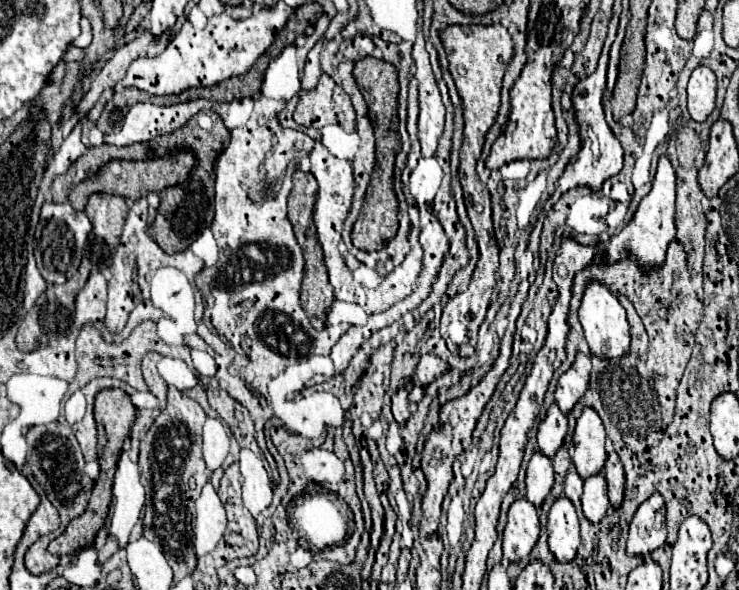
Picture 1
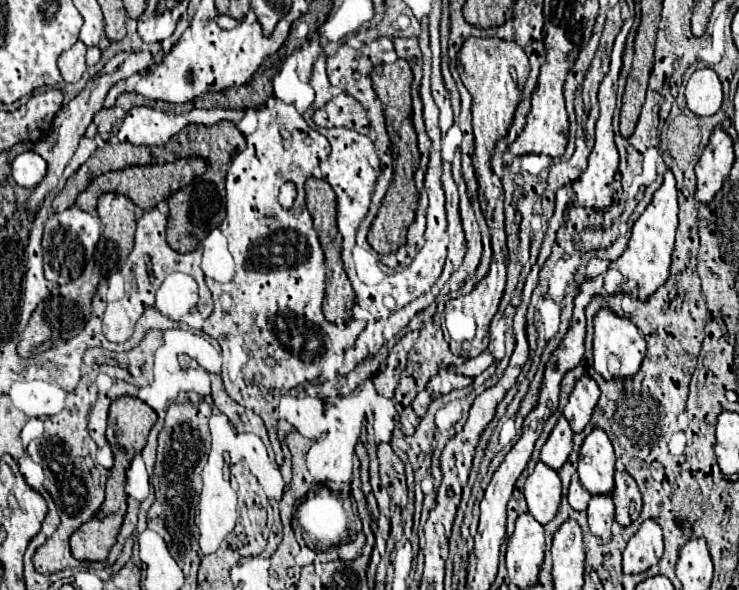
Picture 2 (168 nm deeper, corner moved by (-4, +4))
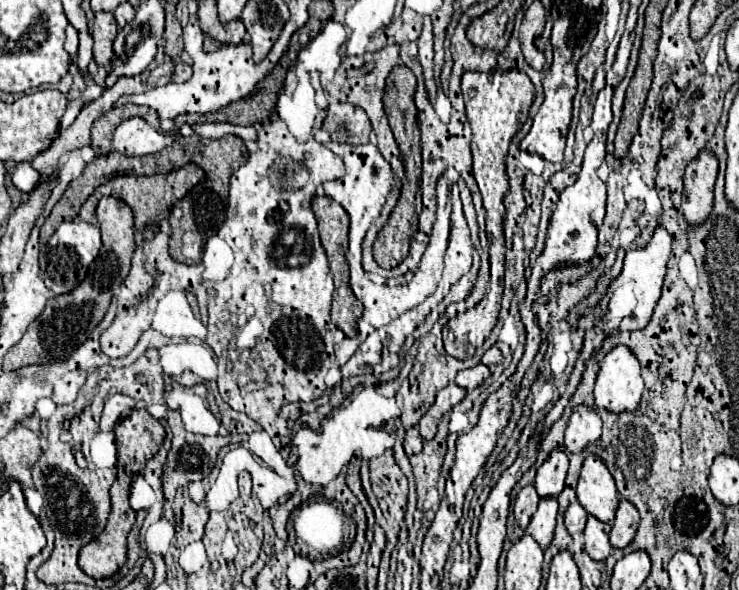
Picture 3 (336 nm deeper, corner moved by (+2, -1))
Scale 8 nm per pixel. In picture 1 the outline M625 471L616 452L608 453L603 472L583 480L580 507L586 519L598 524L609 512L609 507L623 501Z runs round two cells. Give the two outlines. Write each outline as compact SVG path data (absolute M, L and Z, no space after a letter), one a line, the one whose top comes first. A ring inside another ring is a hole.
M616 452L607 454L603 475L607 481L607 493L610 506L620 506L623 501L625 471Z
M603 472L596 473L583 480L583 494L580 507L586 519L598 524L609 512L609 498L607 493L607 481Z

